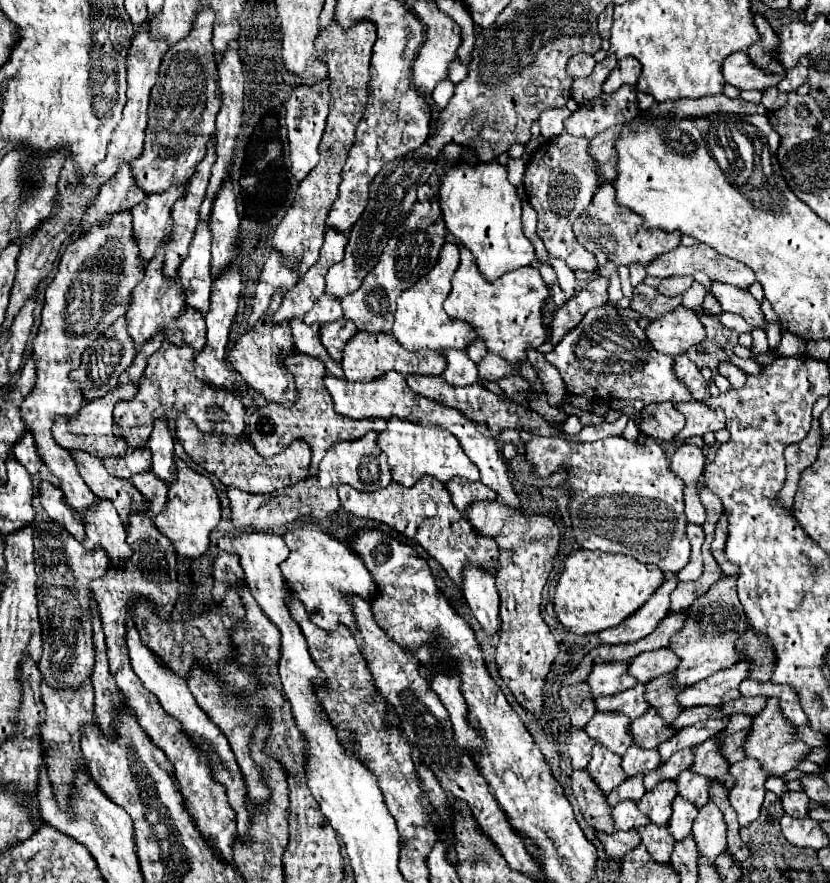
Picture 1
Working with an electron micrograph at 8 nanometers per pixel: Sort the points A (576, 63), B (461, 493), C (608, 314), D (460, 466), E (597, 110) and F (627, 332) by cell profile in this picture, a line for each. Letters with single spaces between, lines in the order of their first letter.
A
B
C F
D
E

